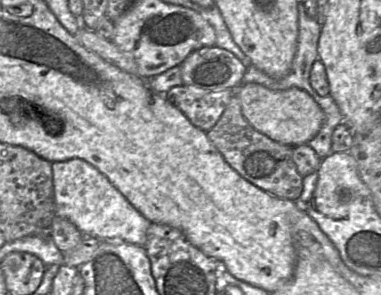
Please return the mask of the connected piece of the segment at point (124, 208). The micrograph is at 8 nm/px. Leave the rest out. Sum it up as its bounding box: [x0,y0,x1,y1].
[52,158,151,245]

